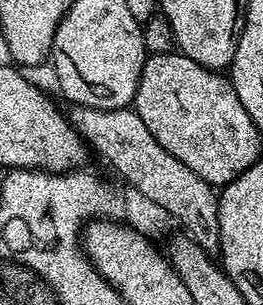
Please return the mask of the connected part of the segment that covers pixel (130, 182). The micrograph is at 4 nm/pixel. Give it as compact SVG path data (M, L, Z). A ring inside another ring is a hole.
M71 105L68 121L85 142L102 158L110 161L110 166L119 174L125 185L134 187L152 200L159 211L167 210L170 214L178 214L182 221L181 229L189 234L200 248L214 256L219 253L220 216L218 215L218 194L215 187L210 186L192 168L184 168L172 152L164 152L156 136L148 132L144 120L132 108L121 110L101 110L87 106Z

